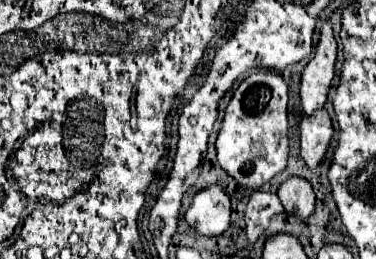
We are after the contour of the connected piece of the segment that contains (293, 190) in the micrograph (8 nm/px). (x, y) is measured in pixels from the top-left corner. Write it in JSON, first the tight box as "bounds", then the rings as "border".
{"bounds":[278,177,314,219],"border":[[[290,177],[278,187],[278,197],[286,209],[286,213],[296,215],[300,219],[308,219],[314,213],[314,191],[308,179],[304,177]]]}

